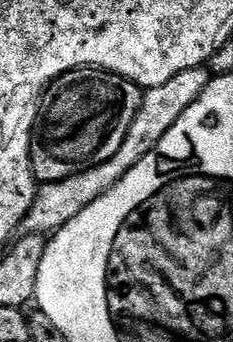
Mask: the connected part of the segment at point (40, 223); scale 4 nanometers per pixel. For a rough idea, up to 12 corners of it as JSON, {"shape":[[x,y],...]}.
{"shape":[[208,68],[144,90],[107,163],[44,182],[24,232],[52,235],[156,150],[203,95]]}

